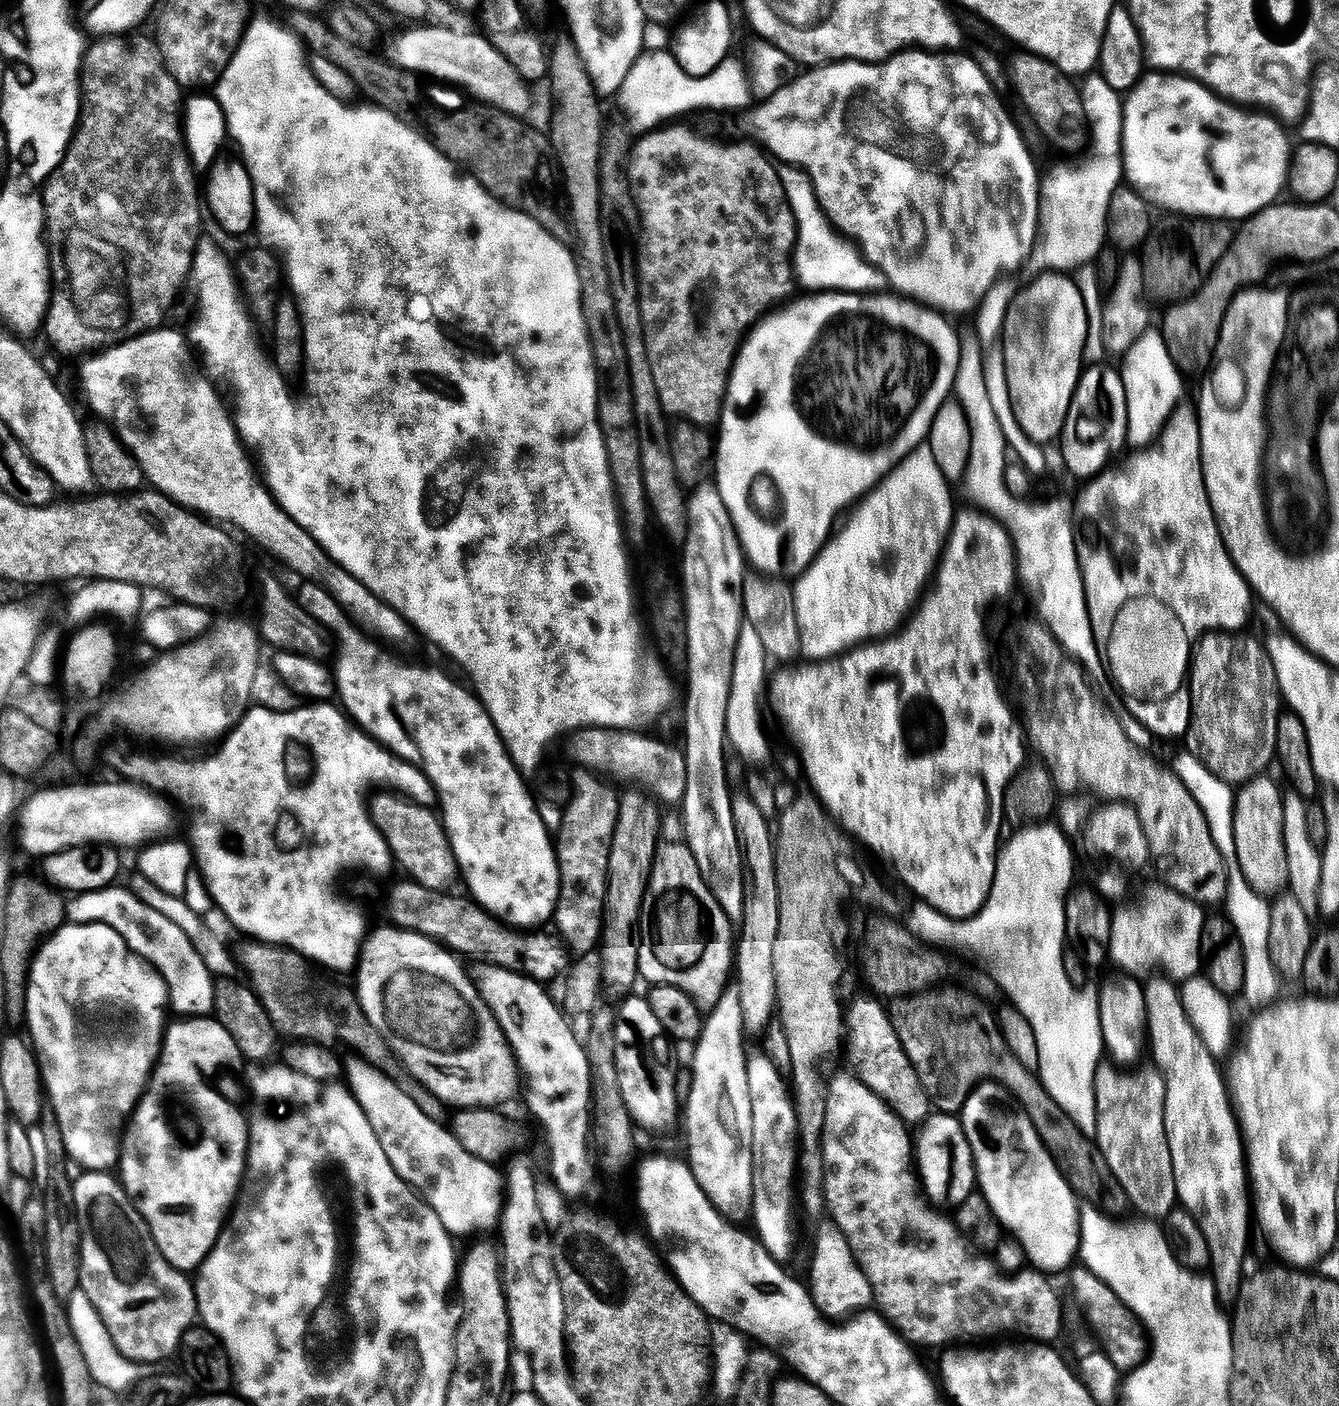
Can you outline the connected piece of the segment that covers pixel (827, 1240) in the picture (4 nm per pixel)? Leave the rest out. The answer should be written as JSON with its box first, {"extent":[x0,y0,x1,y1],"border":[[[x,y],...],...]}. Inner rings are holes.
{"extent":[810,1222,873,1318],"border":[[[825,1222],[817,1230],[816,1236],[816,1253],[812,1256],[810,1291],[817,1311],[828,1318],[848,1318],[865,1311],[873,1303],[872,1287],[866,1274],[858,1266],[840,1228],[837,1224]]]}

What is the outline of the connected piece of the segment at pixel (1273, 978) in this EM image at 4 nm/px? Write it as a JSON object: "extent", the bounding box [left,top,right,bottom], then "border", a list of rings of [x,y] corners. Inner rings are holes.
{"extent":[1224,874,1280,1008],"border":[[[1234,874],[1227,881],[1224,909],[1226,908],[1230,922],[1238,934],[1237,943],[1244,954],[1244,991],[1245,999],[1253,1008],[1267,1007],[1279,996],[1278,983],[1280,978],[1269,956],[1268,938],[1270,938],[1271,903],[1250,888],[1246,880],[1239,874]]]}

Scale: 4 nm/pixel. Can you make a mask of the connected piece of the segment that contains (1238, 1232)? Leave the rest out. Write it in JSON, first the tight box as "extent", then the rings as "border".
{"extent":[1142,978,1250,1298],"border":[[[1168,978],[1162,980],[1152,980],[1144,988],[1142,999],[1145,1002],[1145,1010],[1147,1012],[1146,1040],[1150,1045],[1152,1043],[1152,1060],[1161,1076],[1164,1077],[1164,1085],[1166,1086],[1166,1094],[1164,1095],[1164,1125],[1166,1126],[1166,1142],[1170,1146],[1170,1162],[1174,1166],[1174,1186],[1176,1187],[1176,1199],[1179,1207],[1186,1211],[1196,1220],[1196,1224],[1200,1227],[1201,1234],[1205,1240],[1205,1244],[1209,1250],[1210,1279],[1216,1287],[1217,1297],[1235,1298],[1240,1292],[1240,1287],[1246,1275],[1244,1269],[1244,1259],[1248,1256],[1248,1220],[1250,1224],[1250,1194],[1248,1191],[1248,1179],[1246,1169],[1246,1156],[1244,1153],[1243,1141],[1239,1131],[1239,1125],[1234,1113],[1234,1104],[1230,1099],[1230,1088],[1226,1083],[1225,1077],[1220,1077],[1220,1070],[1216,1066],[1218,1064],[1217,1057],[1208,1052],[1206,1046],[1201,1042],[1199,1036],[1192,1028],[1191,1022],[1188,1020],[1185,1010],[1180,1001],[1180,993],[1177,985]]]}

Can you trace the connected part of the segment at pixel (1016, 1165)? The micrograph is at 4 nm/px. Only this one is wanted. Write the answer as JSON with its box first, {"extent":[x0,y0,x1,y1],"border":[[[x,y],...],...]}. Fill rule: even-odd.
{"extent":[958,1082,1081,1274],"border":[[[989,1082],[972,1092],[958,1113],[970,1150],[974,1152],[977,1172],[983,1177],[984,1186],[980,1192],[988,1192],[983,1199],[986,1204],[994,1202],[991,1215],[1006,1222],[1003,1231],[1012,1234],[1020,1243],[1025,1258],[1035,1271],[1045,1274],[1064,1272],[1080,1251],[1081,1201],[1049,1154],[1042,1152],[1038,1162],[1031,1166],[1026,1164],[1025,1156],[1017,1148],[1022,1144],[1020,1132],[1031,1133],[1032,1124],[1011,1103],[1004,1104],[1004,1100],[1005,1089]]]}

